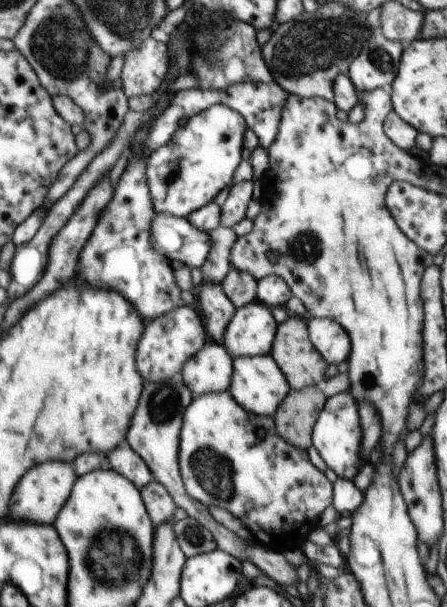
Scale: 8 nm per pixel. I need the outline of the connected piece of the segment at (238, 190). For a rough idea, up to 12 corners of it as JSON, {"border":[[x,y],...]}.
{"border":[[253,181],[232,185],[221,207],[220,226],[232,228],[246,216]]}

